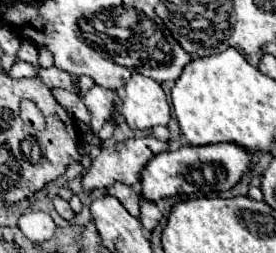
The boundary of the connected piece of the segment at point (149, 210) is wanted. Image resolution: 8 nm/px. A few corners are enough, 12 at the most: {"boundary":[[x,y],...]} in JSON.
{"boundary":[[141,199],[141,223],[153,231],[161,219],[155,203]]}

